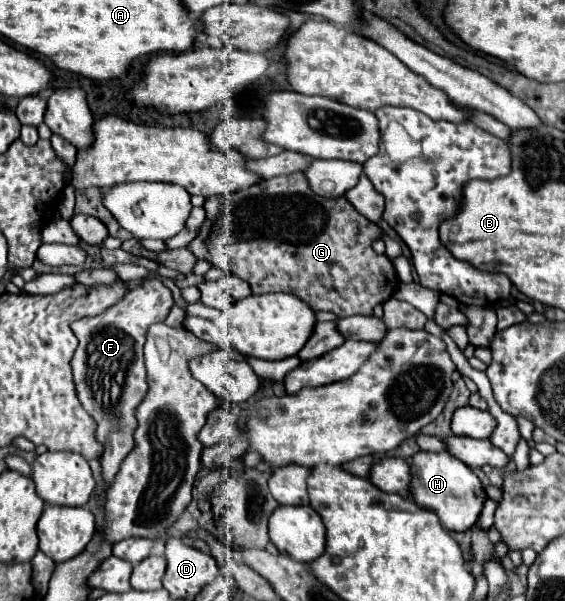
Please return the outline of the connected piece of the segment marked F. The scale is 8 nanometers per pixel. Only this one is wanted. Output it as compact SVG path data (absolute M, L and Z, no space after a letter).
M144 279L136 289L130 291L130 295L106 309L102 315L72 323L72 331L80 341L72 359L74 383L80 403L98 425L96 435L104 445L100 465L108 485L118 473L122 459L134 447L134 409L146 395L146 369L142 355L146 329L150 323L164 321L172 303L172 291L160 279Z

